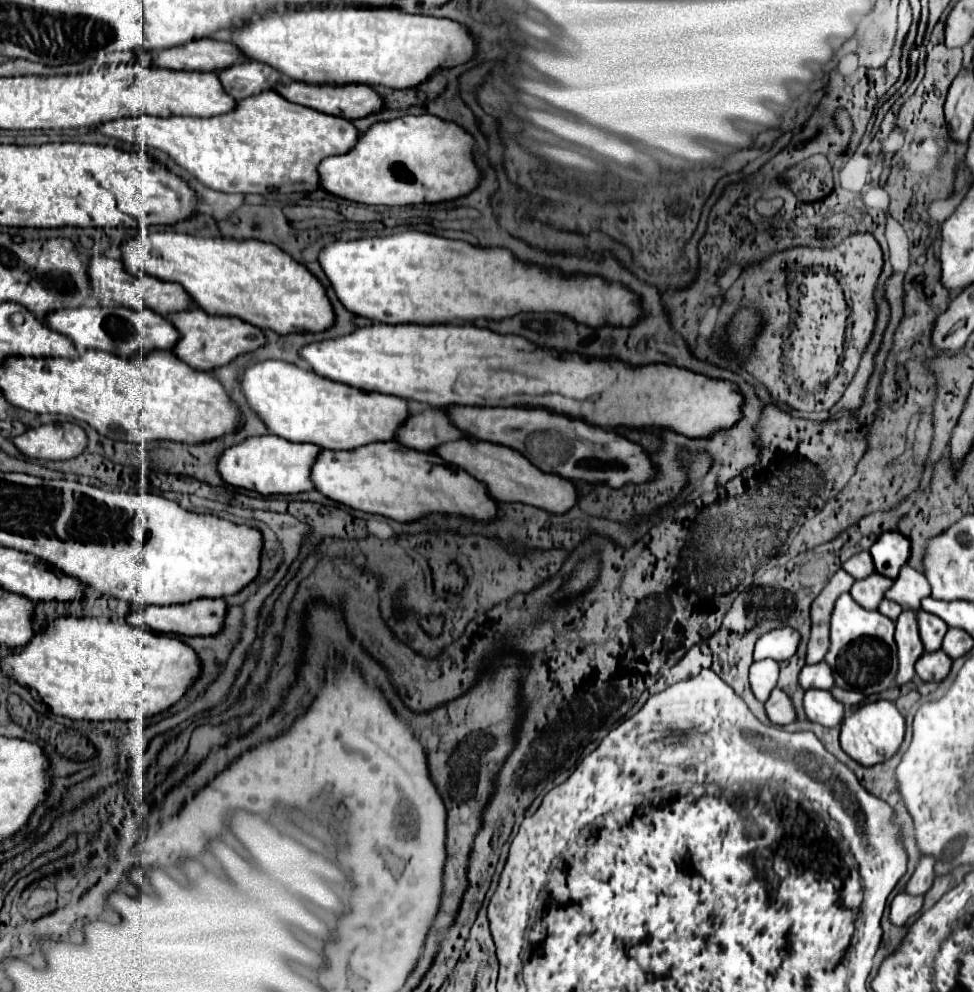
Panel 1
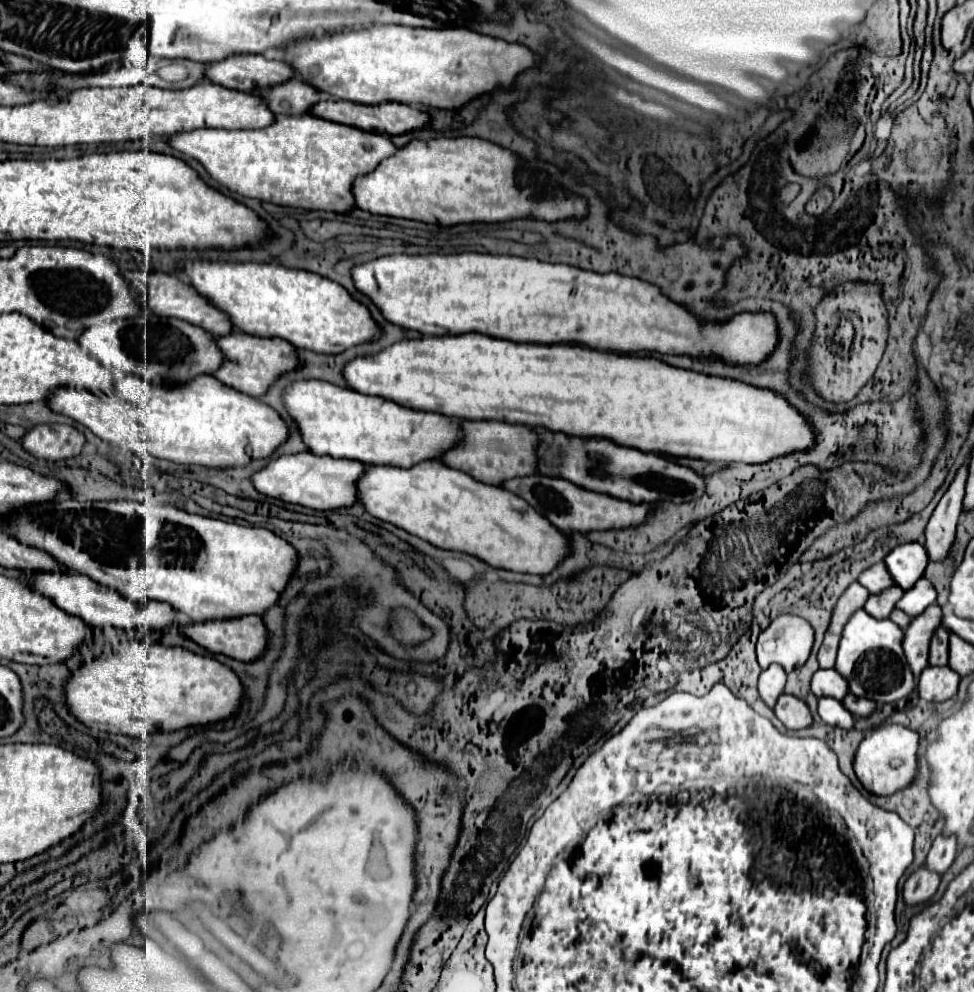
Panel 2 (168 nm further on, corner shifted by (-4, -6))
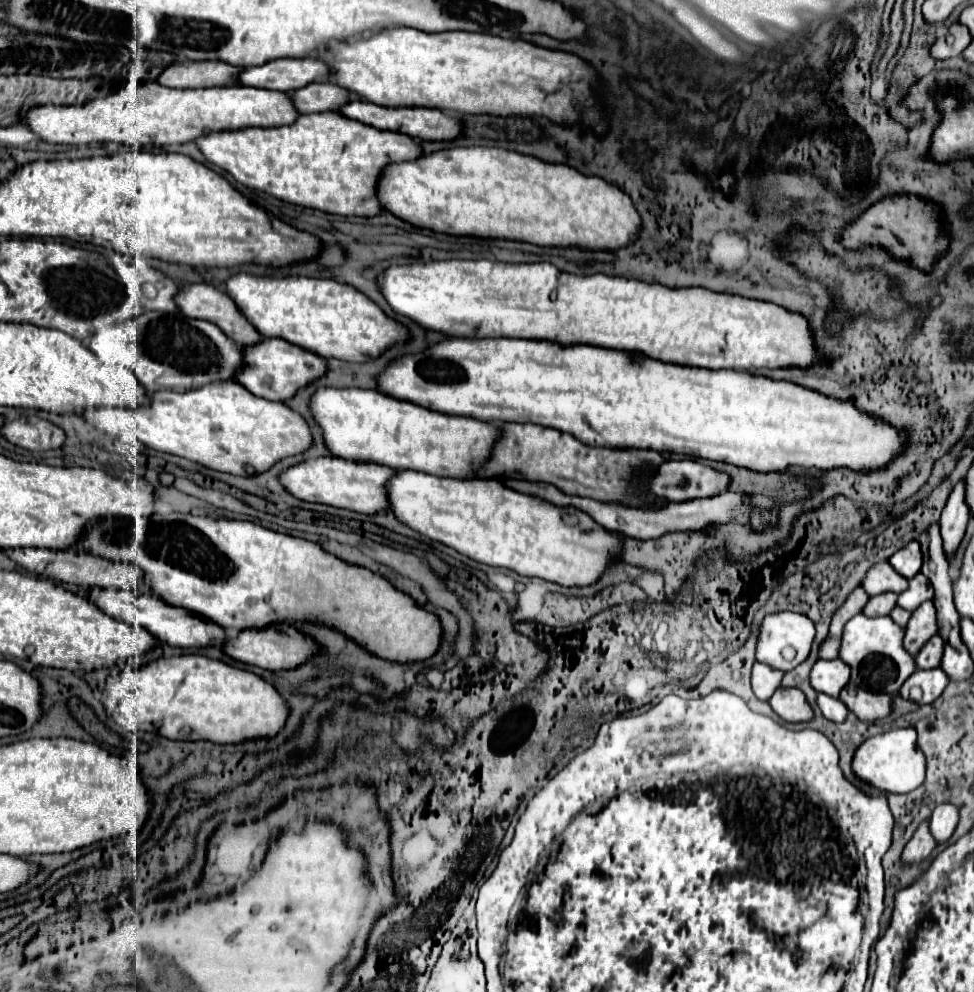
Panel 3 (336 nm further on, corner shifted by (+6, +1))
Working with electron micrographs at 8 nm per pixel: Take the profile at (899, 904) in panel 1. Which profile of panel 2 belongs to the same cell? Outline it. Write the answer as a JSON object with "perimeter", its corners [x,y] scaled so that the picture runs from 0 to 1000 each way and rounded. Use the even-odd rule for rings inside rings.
{"perimeter":[[[950,874],[935,880],[935,884],[931,886],[931,890],[927,894],[929,912],[937,914],[937,912],[954,908],[960,902],[962,894],[964,894],[964,886],[966,884],[962,884],[960,880],[954,880]]]}

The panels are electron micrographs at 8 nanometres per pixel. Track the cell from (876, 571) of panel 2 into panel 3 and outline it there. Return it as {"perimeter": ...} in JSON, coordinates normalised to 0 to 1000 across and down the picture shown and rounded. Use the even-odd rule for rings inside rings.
{"perimeter":[[[905,567],[892,575],[892,579],[884,591],[888,593],[888,597],[892,601],[900,601],[907,597],[925,599],[933,593],[933,585],[927,583],[925,579],[921,579],[913,567]]]}

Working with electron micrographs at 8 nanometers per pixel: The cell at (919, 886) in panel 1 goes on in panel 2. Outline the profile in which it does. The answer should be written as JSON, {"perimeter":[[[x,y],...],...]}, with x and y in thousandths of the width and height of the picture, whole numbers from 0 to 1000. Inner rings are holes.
{"perimeter":[[[962,844],[958,848],[958,854],[952,862],[952,868],[950,868],[950,874],[962,882],[968,882],[976,870],[980,868],[980,862],[983,862],[983,852],[978,848],[978,844]]]}

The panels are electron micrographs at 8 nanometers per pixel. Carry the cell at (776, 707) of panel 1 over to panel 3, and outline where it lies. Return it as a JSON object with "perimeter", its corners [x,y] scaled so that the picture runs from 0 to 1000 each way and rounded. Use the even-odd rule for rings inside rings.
{"perimeter":[[[800,694],[790,710],[806,728],[831,728],[835,724],[835,716],[820,694]]]}

